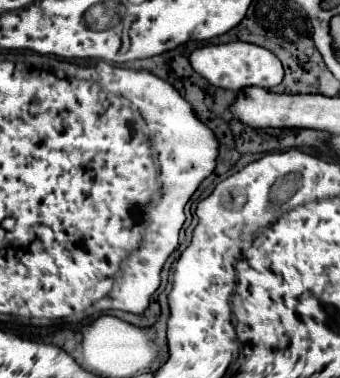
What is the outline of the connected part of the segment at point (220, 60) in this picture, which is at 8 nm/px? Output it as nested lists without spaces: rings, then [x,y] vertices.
[[[244,41],[200,47],[190,55],[190,63],[192,63],[194,71],[200,73],[202,77],[206,77],[212,85],[232,89],[232,91],[238,91],[238,89],[242,89],[246,85],[258,85],[258,87],[272,89],[272,87],[280,85],[280,81],[284,77],[282,63],[272,51],[268,51],[268,49],[260,47],[260,45],[244,43]]]

